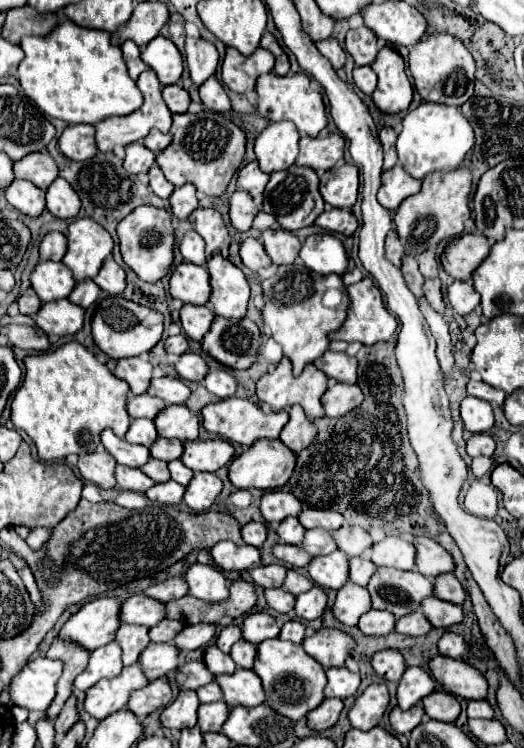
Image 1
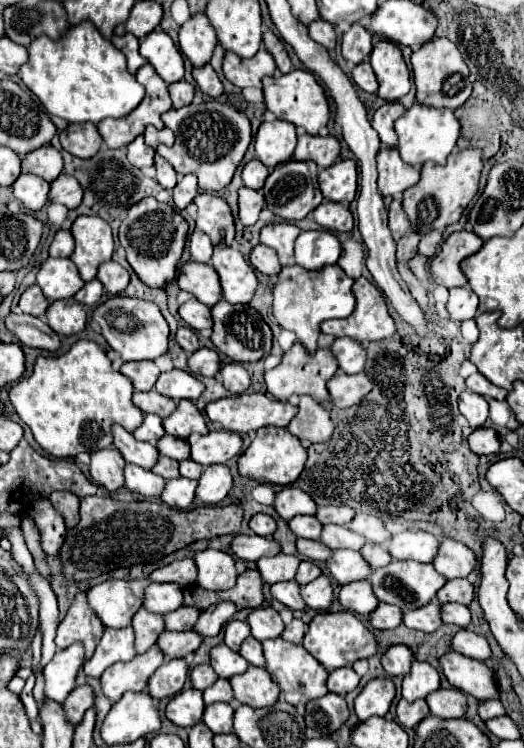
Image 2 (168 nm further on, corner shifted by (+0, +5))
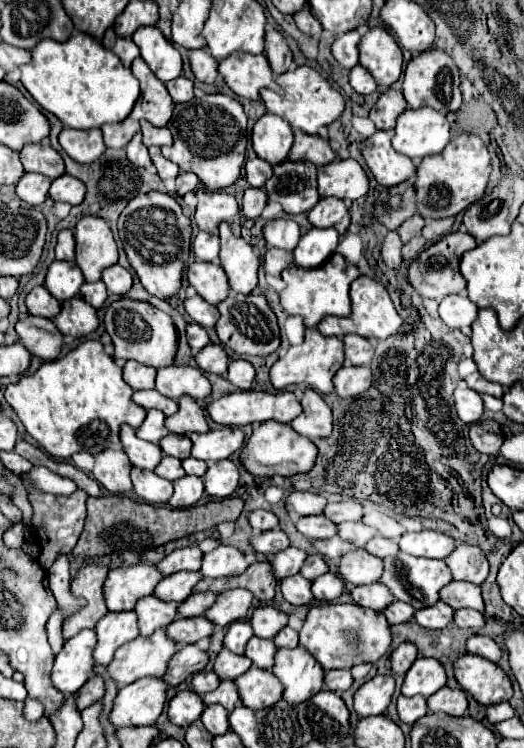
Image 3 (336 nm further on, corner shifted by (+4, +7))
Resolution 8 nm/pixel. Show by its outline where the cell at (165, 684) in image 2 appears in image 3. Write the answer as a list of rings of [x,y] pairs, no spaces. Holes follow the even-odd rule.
[[[183,645],[173,659],[169,661],[167,673],[161,677],[169,687],[177,687],[179,683],[183,683],[189,675],[199,673],[205,669],[209,657],[205,651],[201,651],[197,645]]]

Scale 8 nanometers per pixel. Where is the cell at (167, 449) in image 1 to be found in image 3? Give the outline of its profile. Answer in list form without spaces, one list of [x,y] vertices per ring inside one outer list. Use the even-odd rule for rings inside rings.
[[[167,435],[161,439],[161,449],[165,455],[177,457],[177,459],[187,459],[191,455],[191,441],[187,435]]]

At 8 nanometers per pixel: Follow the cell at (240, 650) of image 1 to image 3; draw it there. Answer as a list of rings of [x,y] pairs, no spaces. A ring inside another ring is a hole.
[[[251,637],[245,649],[245,655],[261,669],[271,669],[273,667],[273,657],[275,657],[275,643],[271,639],[261,639],[261,637]]]

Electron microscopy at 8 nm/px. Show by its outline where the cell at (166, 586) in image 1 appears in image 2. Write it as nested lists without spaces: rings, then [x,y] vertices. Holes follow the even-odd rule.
[[[179,559],[165,567],[155,569],[151,575],[151,581],[157,583],[181,583],[181,585],[193,585],[197,579],[197,567],[193,559]]]

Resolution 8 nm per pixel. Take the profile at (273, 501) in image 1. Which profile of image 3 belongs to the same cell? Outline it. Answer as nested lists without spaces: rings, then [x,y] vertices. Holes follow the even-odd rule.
[[[293,491],[285,499],[285,509],[293,517],[321,515],[325,505],[327,505],[327,501],[323,497],[319,497],[315,493],[307,493],[307,491]]]

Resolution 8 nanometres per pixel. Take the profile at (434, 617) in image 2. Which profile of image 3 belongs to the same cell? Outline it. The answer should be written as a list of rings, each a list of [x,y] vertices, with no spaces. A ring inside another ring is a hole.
[[[437,601],[431,607],[415,611],[413,619],[425,629],[443,629],[453,621],[453,609],[443,601]]]

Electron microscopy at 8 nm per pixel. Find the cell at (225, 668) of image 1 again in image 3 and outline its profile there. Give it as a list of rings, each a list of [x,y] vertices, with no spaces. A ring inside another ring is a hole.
[[[221,649],[215,659],[213,671],[219,675],[219,679],[237,679],[251,667],[251,661],[245,655],[235,655],[229,649]]]

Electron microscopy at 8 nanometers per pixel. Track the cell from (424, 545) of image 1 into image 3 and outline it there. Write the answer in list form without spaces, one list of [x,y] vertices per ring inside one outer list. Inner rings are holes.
[[[457,545],[457,549],[445,557],[445,565],[451,569],[453,579],[481,585],[489,573],[485,553],[473,545]]]

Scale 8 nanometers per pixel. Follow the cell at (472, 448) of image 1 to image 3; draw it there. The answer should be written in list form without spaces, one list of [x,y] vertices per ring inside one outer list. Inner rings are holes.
[[[479,421],[469,427],[469,439],[479,453],[497,455],[505,437],[501,425],[497,421]]]

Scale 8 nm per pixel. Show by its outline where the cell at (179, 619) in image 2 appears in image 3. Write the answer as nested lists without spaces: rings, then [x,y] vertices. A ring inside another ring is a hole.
[[[195,593],[195,595],[189,595],[177,609],[177,615],[179,617],[201,617],[215,601],[215,595],[213,593]]]

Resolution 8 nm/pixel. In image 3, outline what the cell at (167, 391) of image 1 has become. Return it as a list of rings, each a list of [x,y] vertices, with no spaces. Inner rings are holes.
[[[169,365],[157,369],[157,385],[155,389],[171,399],[179,399],[181,395],[189,395],[193,399],[205,399],[211,393],[211,383],[207,377],[189,365]]]

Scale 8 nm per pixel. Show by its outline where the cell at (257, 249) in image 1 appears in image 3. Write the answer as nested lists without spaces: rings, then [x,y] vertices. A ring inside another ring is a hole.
[[[267,249],[265,261],[263,261],[263,269],[265,269],[265,273],[279,277],[281,271],[289,263],[293,263],[293,255],[289,251],[283,251],[283,249]]]

